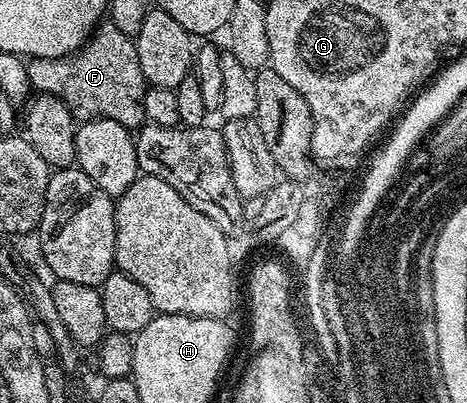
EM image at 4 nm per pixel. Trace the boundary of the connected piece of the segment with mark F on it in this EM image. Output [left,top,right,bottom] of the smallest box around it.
[27,20,145,128]

